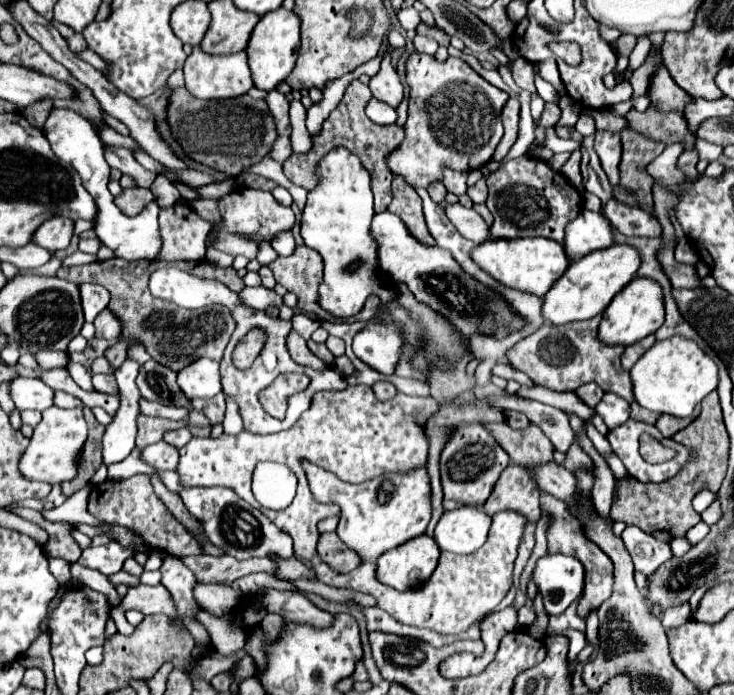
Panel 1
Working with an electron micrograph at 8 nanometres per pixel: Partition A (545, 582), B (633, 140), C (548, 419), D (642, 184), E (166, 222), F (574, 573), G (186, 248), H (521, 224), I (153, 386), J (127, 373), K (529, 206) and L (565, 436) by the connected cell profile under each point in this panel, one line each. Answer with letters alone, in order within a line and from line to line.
A F
B D
C L
E G
H K
I
J

